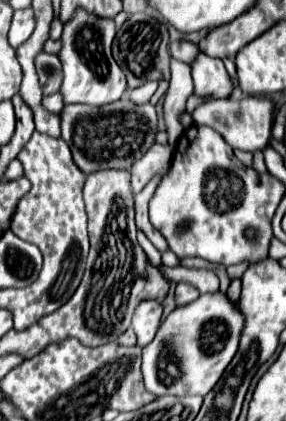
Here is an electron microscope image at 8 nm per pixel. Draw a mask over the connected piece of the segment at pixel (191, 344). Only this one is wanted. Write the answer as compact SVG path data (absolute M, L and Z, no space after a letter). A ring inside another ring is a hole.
M222 291L200 295L196 301L176 307L158 327L156 337L142 349L142 375L146 389L156 395L206 395L222 377L238 351L246 325L242 309Z

